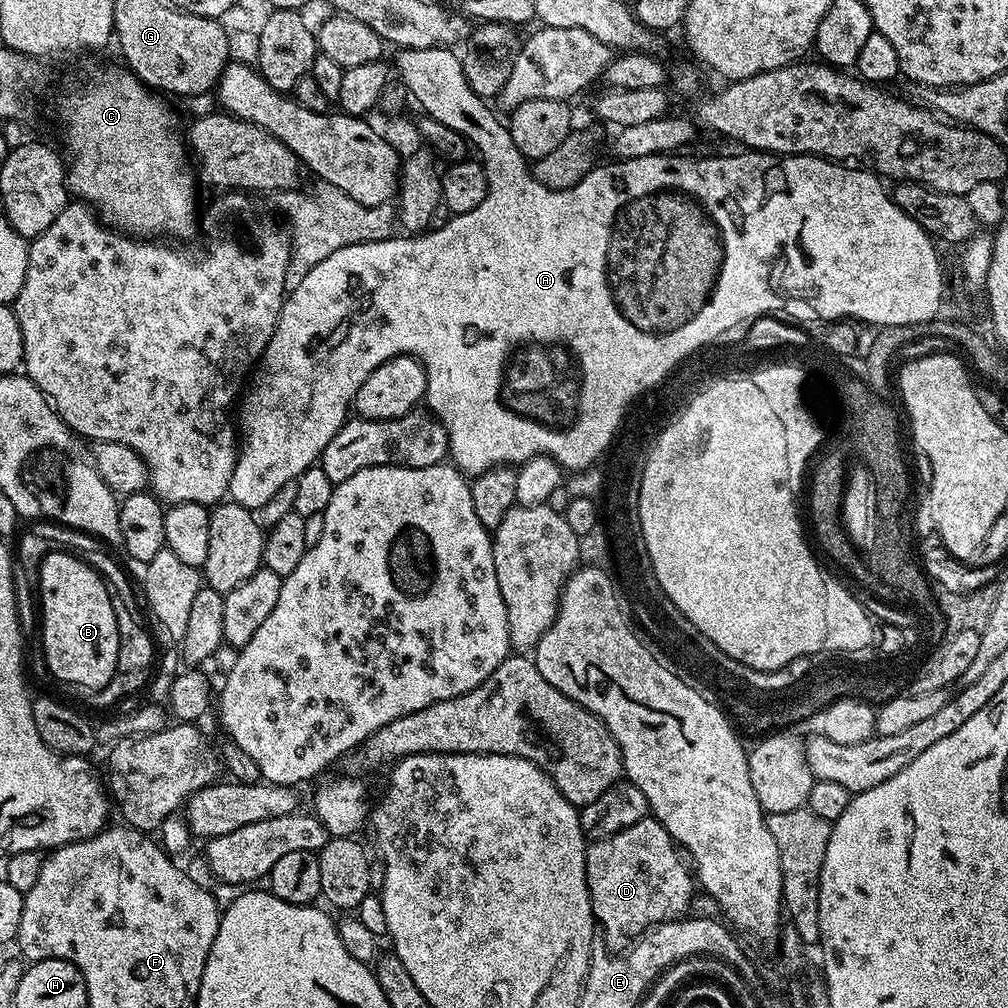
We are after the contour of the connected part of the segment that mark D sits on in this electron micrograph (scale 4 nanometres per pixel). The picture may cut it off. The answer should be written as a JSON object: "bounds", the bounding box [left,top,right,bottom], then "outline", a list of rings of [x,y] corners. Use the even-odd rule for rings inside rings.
{"bounds":[586,818,694,949],"outline":[[[655,818],[639,820],[634,822],[634,826],[626,826],[613,836],[593,840],[587,845],[587,849],[586,882],[592,899],[592,914],[599,931],[600,928],[604,931],[603,943],[609,949],[619,949],[616,947],[623,940],[635,941],[649,928],[689,915],[691,908],[688,907],[692,904],[692,884],[694,888],[693,873],[672,835]]]}

